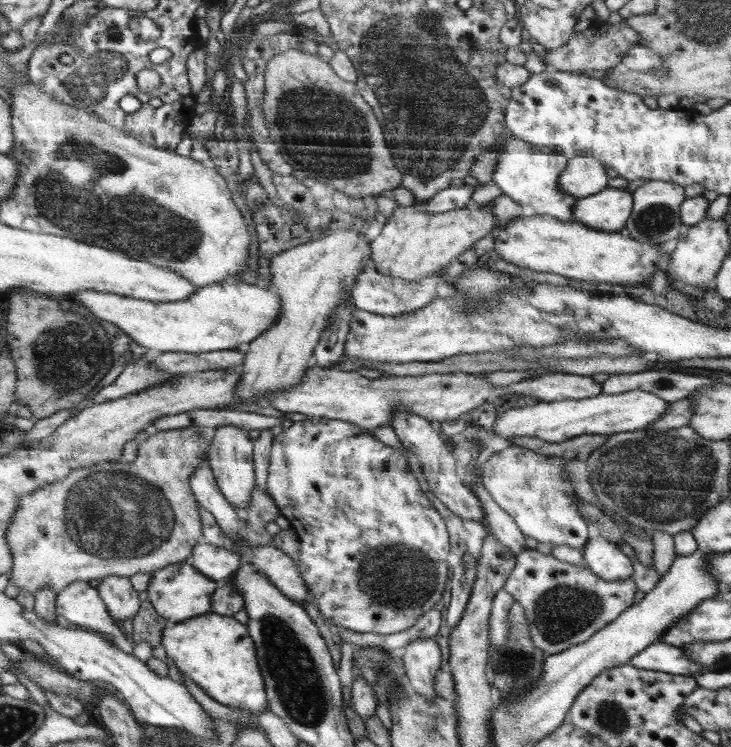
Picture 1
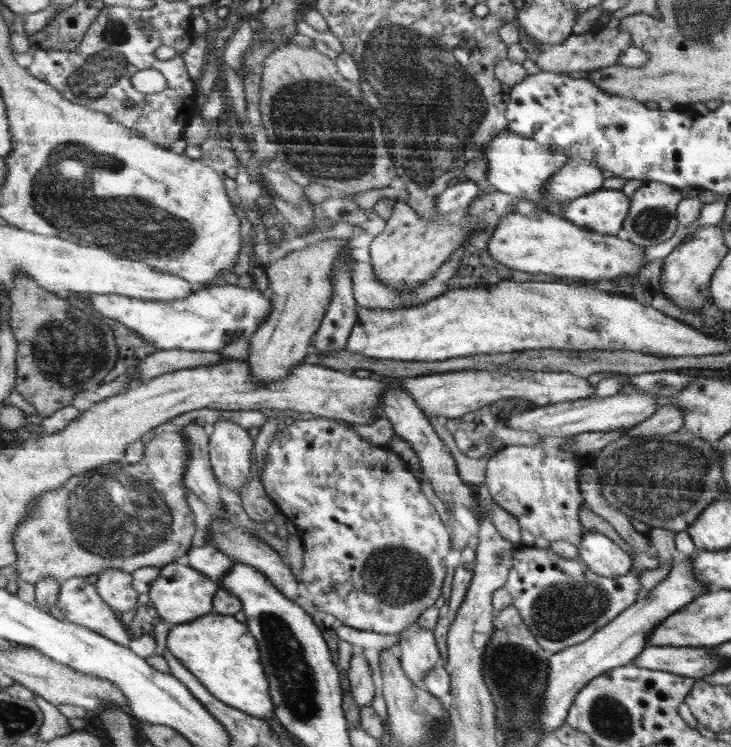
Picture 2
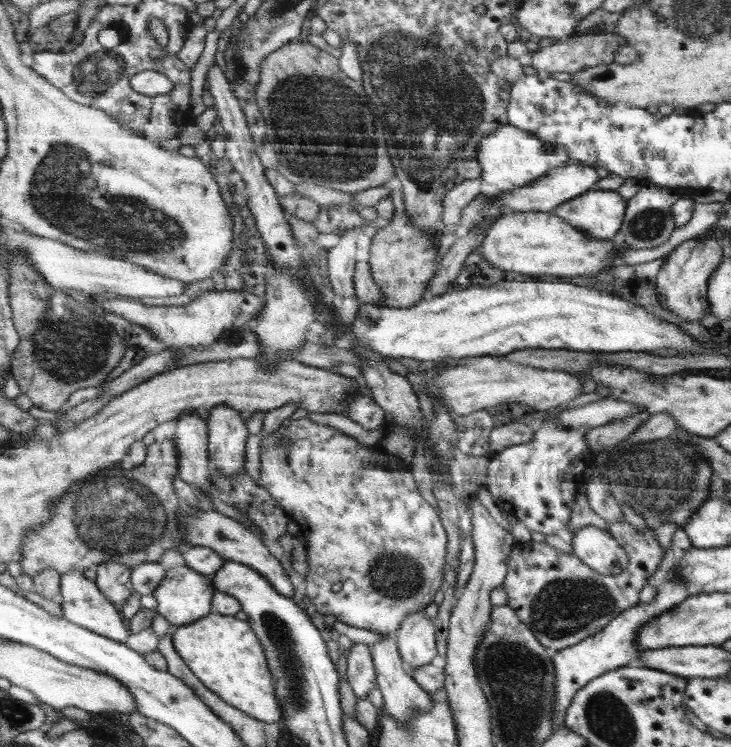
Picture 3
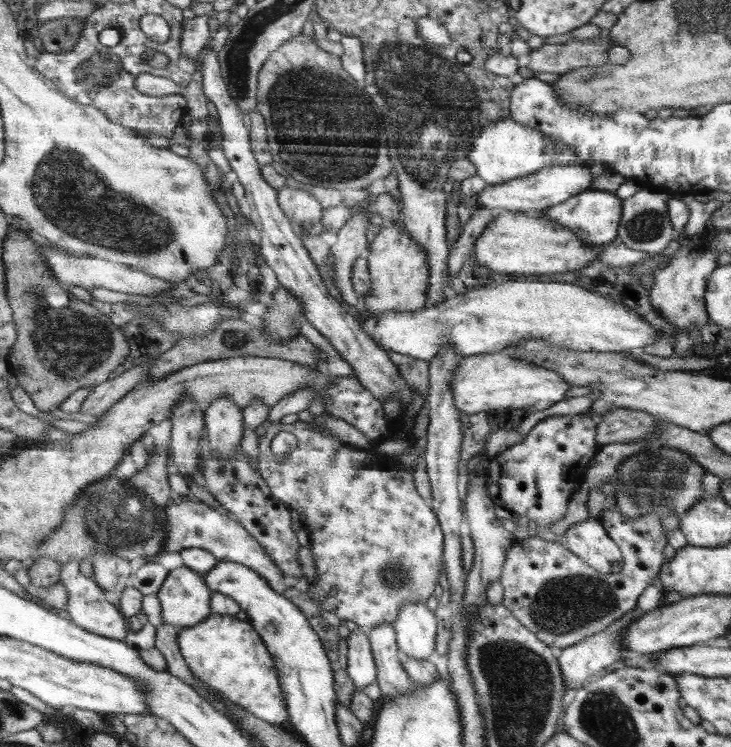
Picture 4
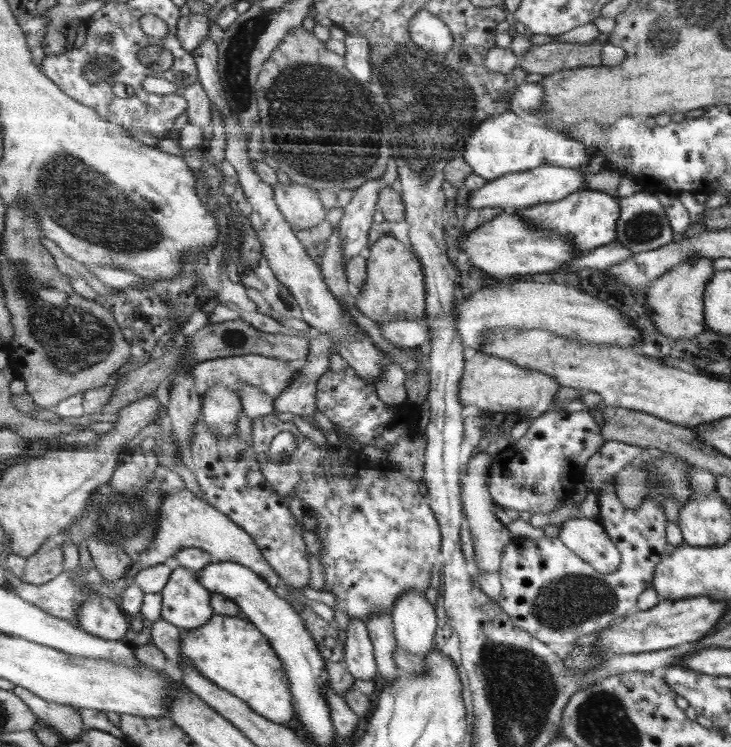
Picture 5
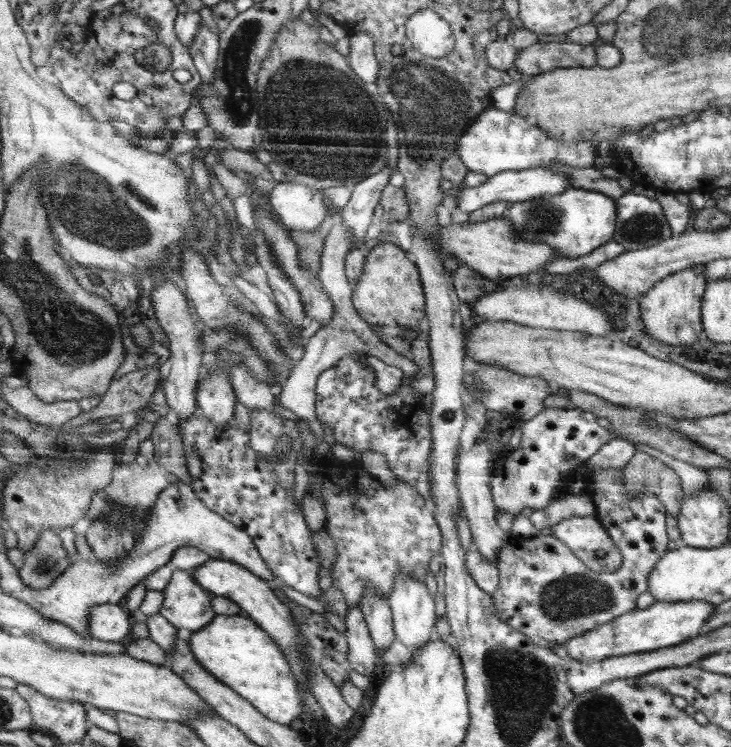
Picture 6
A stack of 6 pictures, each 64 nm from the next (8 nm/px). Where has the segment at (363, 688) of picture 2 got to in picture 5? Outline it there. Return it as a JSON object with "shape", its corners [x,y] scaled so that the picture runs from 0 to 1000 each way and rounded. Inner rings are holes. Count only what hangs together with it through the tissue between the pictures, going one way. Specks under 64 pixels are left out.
{"shape":[[[480,829],[473,847],[473,897],[490,910],[512,910],[517,892],[499,835],[492,830]]]}

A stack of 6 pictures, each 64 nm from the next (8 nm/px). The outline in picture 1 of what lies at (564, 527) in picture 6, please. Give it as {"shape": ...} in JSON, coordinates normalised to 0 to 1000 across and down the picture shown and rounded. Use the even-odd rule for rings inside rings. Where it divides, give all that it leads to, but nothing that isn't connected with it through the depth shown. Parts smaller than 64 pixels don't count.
{"shape":[[[810,714],[795,739],[806,763],[830,779],[856,778],[866,770],[862,747],[824,718]]]}

